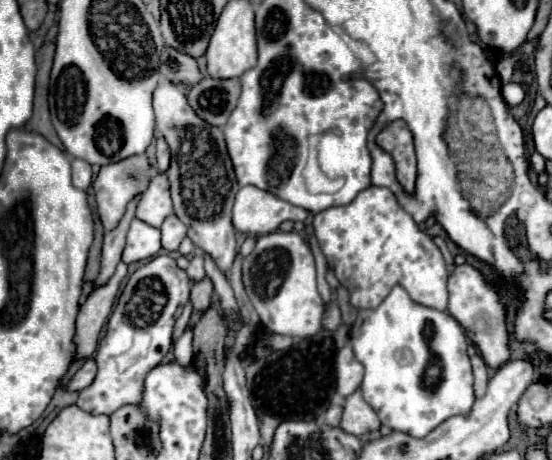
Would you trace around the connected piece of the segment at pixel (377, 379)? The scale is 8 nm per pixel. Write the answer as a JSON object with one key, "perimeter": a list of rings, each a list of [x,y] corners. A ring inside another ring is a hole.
{"perimeter":[[[394,286],[378,308],[358,312],[350,342],[358,362],[366,364],[360,390],[384,426],[424,438],[446,418],[470,414],[474,392],[466,354],[468,338],[466,342],[464,338],[462,326],[448,312],[410,300],[402,286]],[[430,368],[438,368],[438,376],[432,376],[432,384],[424,386]]]}

